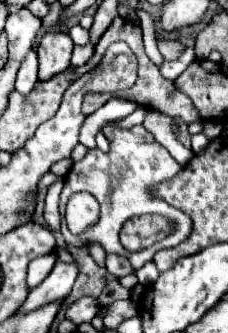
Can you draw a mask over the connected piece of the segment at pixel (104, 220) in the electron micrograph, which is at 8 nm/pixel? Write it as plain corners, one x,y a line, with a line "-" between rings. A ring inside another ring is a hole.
104,126
102,132
104,132
104,136
110,142
110,150
108,152
88,150
86,156
80,162
76,162
70,168
70,172
66,174
66,178
64,178
64,188
62,188
62,194
60,194
60,216
62,216
60,232
64,234
66,244
84,246
84,244
90,244
90,242
98,242
98,244
102,244
102,248
106,252
114,252
114,254
126,256
130,260
130,264
134,266
134,270
138,270
146,262
150,262
158,250
178,246
192,232
192,220
188,216
184,216
184,212
180,212
178,208
174,208
174,206
170,206
170,204
166,204
162,200
152,200
152,196
148,192
148,186
154,186
154,184
158,184
158,182
162,182
166,178
176,176
182,170
182,166
170,156
170,152
164,146
160,146
154,140
154,136
144,126
132,126
128,130
118,128
118,126
-
74,192
90,192
100,202
100,218
98,218
98,222
94,226
86,228
78,236
74,236
68,230
66,220
64,220
64,206
66,206
68,198
-
142,214
162,214
162,216
168,216
178,226
162,242
158,242
158,244
154,244
154,246
150,246
150,248
146,248
142,252
128,252
128,250
122,248
120,240
118,240
118,232
120,232
122,224
128,218
142,216

